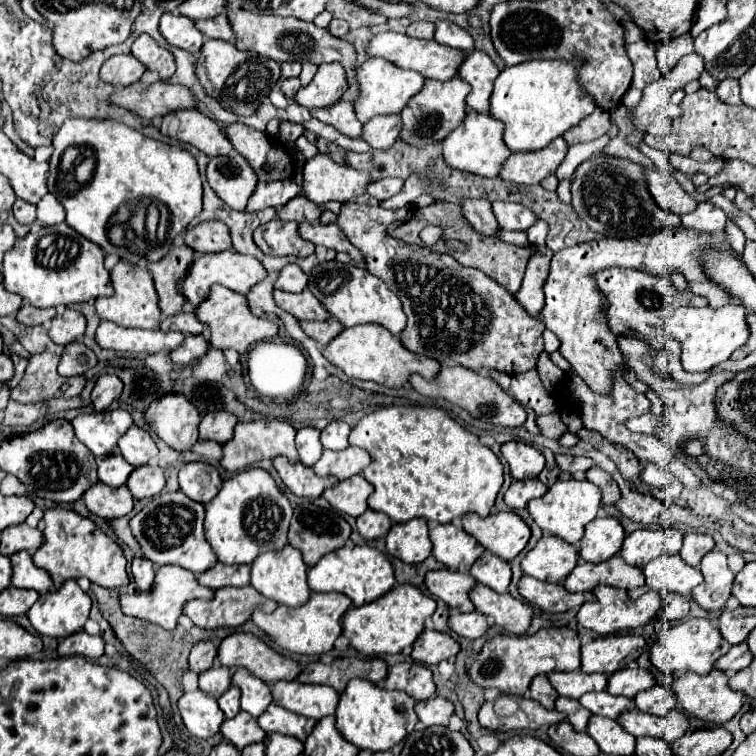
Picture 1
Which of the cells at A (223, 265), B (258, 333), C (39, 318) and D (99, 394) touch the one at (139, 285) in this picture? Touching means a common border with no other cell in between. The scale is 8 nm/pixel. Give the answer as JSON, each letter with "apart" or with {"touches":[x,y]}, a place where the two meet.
{"A":"apart","B":"apart","C":"apart","D":"apart"}

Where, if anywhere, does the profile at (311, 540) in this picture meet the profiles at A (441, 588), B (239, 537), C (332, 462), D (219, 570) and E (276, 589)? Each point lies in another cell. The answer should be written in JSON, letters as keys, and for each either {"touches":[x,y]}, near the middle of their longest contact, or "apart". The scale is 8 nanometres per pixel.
{"A":"apart","B":{"touches":[287,532]},"C":"apart","D":"apart","E":{"touches":[301,554]}}

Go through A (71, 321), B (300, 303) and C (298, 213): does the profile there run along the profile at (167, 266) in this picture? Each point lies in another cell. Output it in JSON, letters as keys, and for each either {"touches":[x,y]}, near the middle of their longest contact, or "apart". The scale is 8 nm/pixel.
{"A":"apart","B":"apart","C":"apart"}

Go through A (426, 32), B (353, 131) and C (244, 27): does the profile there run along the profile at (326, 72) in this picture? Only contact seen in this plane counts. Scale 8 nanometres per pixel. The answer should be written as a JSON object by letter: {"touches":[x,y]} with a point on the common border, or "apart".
{"A":"apart","B":{"touches":[327,105]},"C":{"touches":[344,70]}}

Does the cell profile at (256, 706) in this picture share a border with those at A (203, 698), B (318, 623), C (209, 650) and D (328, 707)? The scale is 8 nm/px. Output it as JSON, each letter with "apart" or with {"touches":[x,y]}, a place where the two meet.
{"A":"apart","B":"apart","C":"apart","D":{"touches":[271,693]}}

